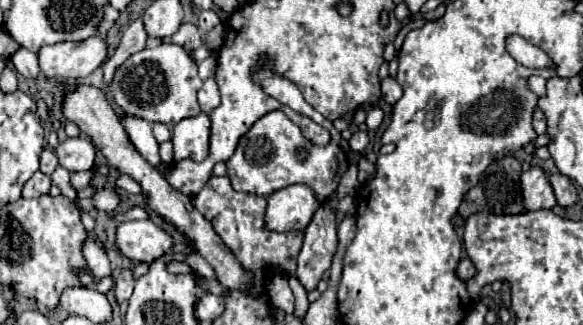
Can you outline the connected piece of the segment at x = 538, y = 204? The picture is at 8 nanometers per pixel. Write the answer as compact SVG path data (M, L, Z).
M532 166L522 174L522 198L528 210L552 210L556 196L548 184L548 172L542 166Z

